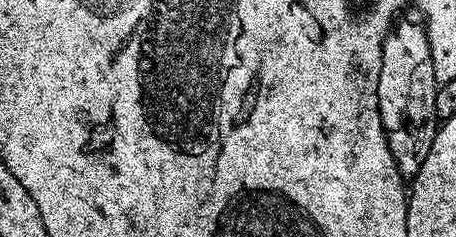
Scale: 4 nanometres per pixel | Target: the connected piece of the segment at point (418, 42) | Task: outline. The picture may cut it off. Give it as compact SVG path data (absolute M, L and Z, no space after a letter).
M400 18L383 38L381 69L377 77L377 101L381 125L389 153L399 174L414 177L429 154L429 145L437 130L437 84L434 79L434 57L430 39L422 22Z

